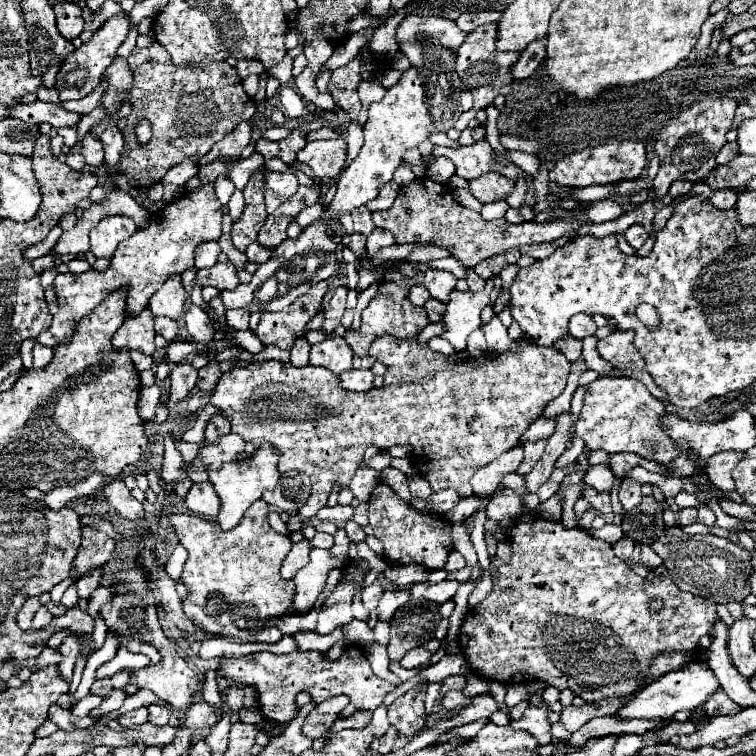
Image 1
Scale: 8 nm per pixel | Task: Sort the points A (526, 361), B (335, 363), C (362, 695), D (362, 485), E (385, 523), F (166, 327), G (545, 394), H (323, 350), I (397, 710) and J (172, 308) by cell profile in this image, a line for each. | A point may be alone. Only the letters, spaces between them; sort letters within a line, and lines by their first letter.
A G
B H
C
D
E
F
I
J

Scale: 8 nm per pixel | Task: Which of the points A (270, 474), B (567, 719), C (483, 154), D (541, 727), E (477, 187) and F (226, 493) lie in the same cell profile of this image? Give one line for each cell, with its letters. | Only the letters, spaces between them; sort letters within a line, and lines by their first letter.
A F
B
C
D
E

